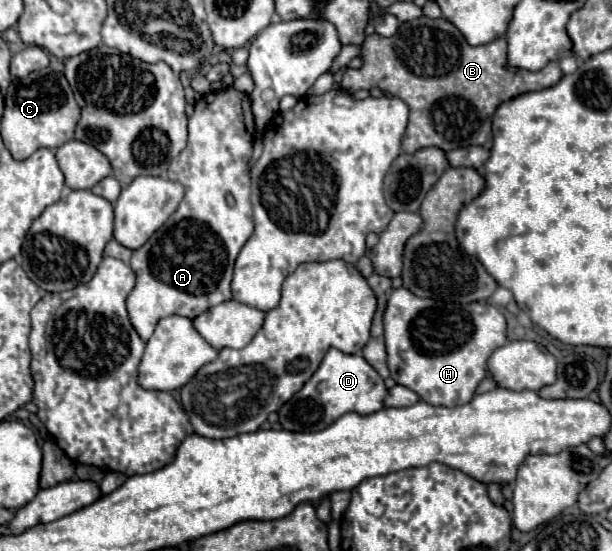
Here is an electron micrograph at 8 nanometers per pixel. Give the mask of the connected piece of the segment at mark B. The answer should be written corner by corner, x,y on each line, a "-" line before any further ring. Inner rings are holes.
419,17
407,23
401,23
399,31
393,37
381,37
377,33
367,35
363,43
363,67
353,71
347,69
341,81
341,89
345,93
353,93
357,89
371,89
379,87
393,97
403,99
409,105
411,119
405,131
403,139
403,151
413,153
425,147
439,147
443,151
453,151
459,147
469,147
469,145
483,145
491,137
491,117
497,111
497,107
509,99
515,99
517,95
529,93
529,91
539,91
545,87
555,85
561,79
561,67
557,61
549,61
545,65
545,73
531,73
525,69
509,67
507,65
507,45
505,39
499,37
487,45
471,47
465,37
459,33
459,29
449,23
447,19
429,19
429,17

